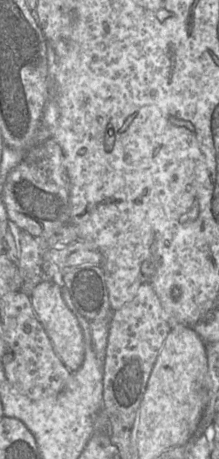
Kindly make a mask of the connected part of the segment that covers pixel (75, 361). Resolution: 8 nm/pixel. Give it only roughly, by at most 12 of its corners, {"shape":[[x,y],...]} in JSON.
{"shape":[[59,285],[31,292],[34,312],[53,350],[70,371],[84,361],[77,319]]}

